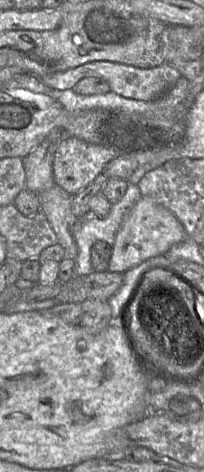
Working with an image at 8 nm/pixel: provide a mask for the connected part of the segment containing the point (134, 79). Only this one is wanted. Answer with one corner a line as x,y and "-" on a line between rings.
94,61
63,72
56,72
38,78
52,90
63,91
72,90
78,81
87,77
104,79
109,84
110,91
124,98
140,101
154,101
170,89
182,75
169,64
163,64
153,68
138,68
110,61

